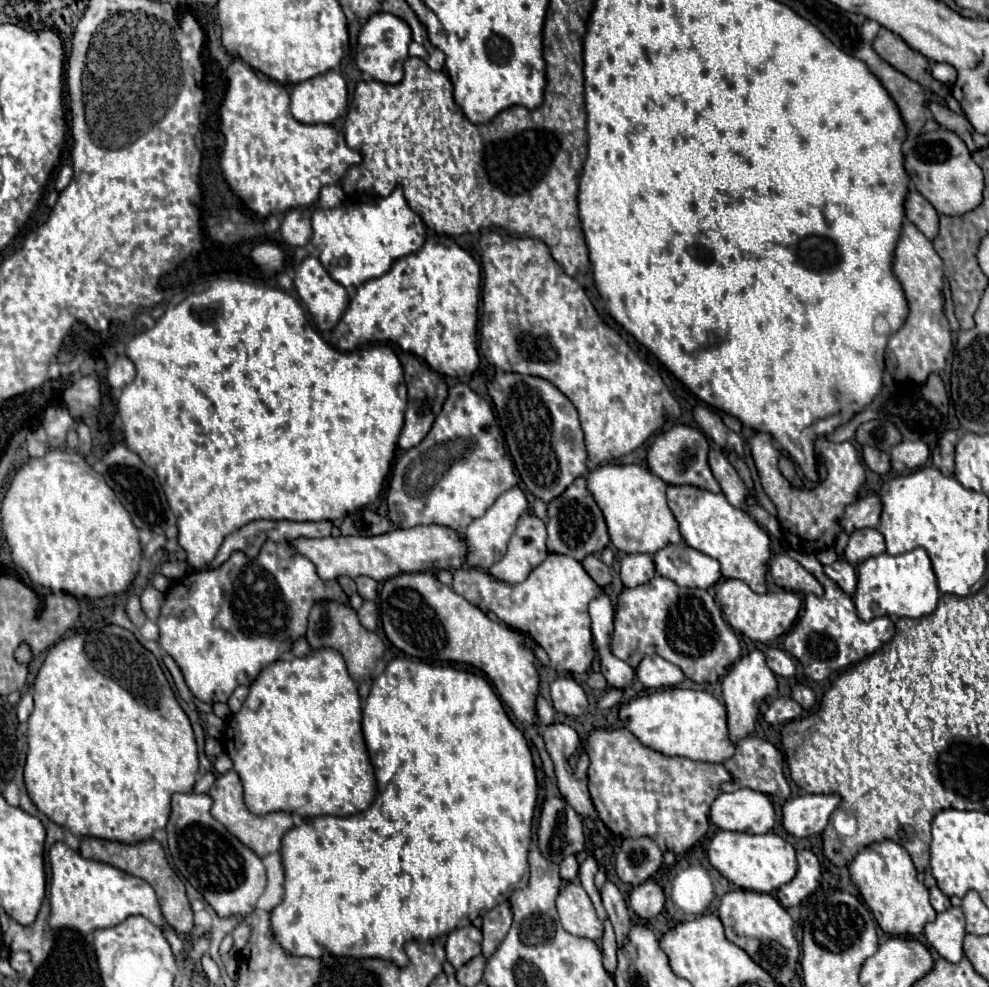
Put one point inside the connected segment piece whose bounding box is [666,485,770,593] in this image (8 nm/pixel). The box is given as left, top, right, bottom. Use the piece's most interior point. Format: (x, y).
(708, 523)

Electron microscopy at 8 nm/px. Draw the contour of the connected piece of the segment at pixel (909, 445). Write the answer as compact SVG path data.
M900 441L890 451L892 471L902 473L906 469L918 469L928 461L928 445L922 441Z

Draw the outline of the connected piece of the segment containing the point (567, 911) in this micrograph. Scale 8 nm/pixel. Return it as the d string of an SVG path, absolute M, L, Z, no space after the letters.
M566 883L556 899L562 927L576 935L592 941L600 941L604 935L604 923L598 919L596 909L580 883Z

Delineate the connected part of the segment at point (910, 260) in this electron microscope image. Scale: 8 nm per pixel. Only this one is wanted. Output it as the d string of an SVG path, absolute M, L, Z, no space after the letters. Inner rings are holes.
M910 221L902 225L902 235L894 249L892 271L904 289L908 301L908 317L906 323L888 339L886 369L898 381L924 383L930 373L944 369L946 357L952 349L952 331L944 315L942 261L934 251L932 241L924 237L924 233L920 233Z

